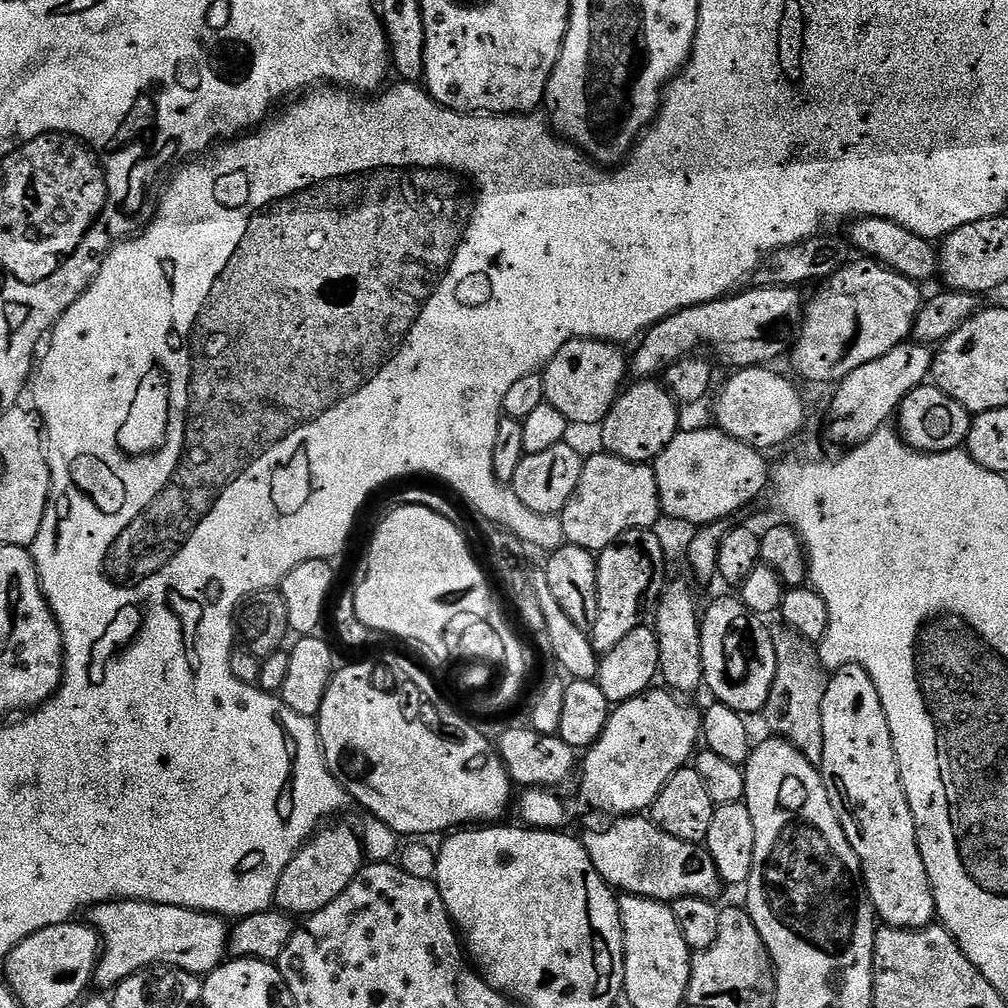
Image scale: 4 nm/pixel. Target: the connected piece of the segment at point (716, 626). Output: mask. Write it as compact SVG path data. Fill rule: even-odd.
M738 598L732 600L716 600L708 609L703 609L700 618L700 645L702 646L702 670L704 671L705 689L709 688L713 692L715 699L721 704L730 706L730 710L739 712L741 714L749 714L748 712L756 712L756 714L763 713L766 702L770 698L770 686L774 686L774 674L776 673L776 655L774 654L774 638L772 637L772 628L769 627L761 617L754 615L751 610Z

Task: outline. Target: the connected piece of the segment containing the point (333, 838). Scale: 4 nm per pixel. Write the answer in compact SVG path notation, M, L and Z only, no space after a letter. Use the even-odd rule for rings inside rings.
M331 824L321 827L302 845L278 882L275 907L293 918L307 918L330 906L330 902L334 902L334 898L354 882L366 863L361 833L357 829L355 832L348 824Z

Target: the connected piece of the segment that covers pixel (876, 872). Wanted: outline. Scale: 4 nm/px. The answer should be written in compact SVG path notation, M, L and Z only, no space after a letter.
M848 664L831 673L826 698L822 698L822 734L824 757L818 765L820 775L830 794L834 814L858 858L864 888L877 917L890 928L929 928L937 919L934 890L926 874L926 862L922 862L914 814L902 786L890 722L886 722L882 698L878 698L878 690L862 666Z

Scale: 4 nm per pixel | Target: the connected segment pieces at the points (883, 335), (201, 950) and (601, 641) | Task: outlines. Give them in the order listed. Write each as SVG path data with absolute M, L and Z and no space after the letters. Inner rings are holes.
M867 258L857 259L851 264L847 264L842 270L838 270L827 282L821 283L820 288L812 296L812 301L807 301L806 307L802 312L802 323L798 328L796 343L790 353L790 361L796 367L796 372L800 376L805 376L812 384L829 384L835 386L846 378L846 374L850 374L850 370L858 370L858 366L866 366L866 362L874 362L874 358L882 358L882 354L890 354L890 350L894 350L897 346L905 343L912 335L912 327L918 318L922 307L922 299L920 300L921 285L916 284L910 278L906 278L902 274L898 274L894 270L884 267L883 264L876 263L875 260Z
M111 900L109 904L97 904L90 916L90 923L102 941L94 977L95 987L100 990L115 989L135 972L157 966L180 968L191 976L203 978L225 963L230 952L229 925L224 925L225 917L215 912L196 912L192 908L141 900Z
M635 528L622 534L610 546L598 553L598 622L590 630L592 645L598 654L609 652L630 634L630 630L641 627L644 615L659 601L665 587L664 581L664 548L656 537L655 531L646 528Z

